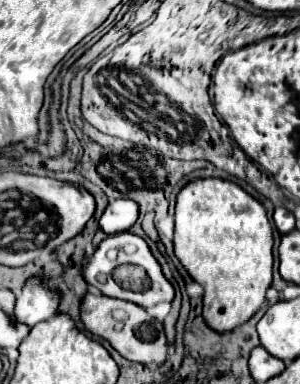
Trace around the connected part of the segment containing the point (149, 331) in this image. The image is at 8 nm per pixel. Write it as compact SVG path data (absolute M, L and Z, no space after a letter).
M91 290L81 300L81 322L85 330L107 340L123 358L139 364L163 364L167 358L167 340L163 324L151 318L141 306L117 298L109 298Z

